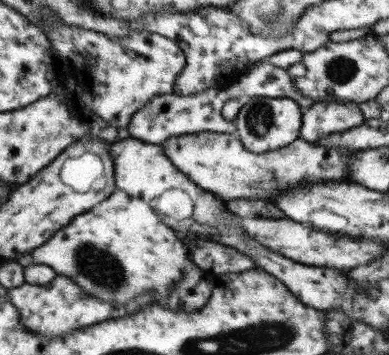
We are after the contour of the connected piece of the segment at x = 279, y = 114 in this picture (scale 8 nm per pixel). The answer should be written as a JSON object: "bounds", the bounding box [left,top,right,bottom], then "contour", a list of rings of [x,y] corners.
{"bounds":[233,97,301,154],"contour":[[[257,97],[243,100],[233,122],[236,127],[235,135],[242,146],[251,153],[257,154],[260,150],[273,151],[289,145],[299,138],[301,126],[301,108],[292,99],[286,97],[270,98]]]}

